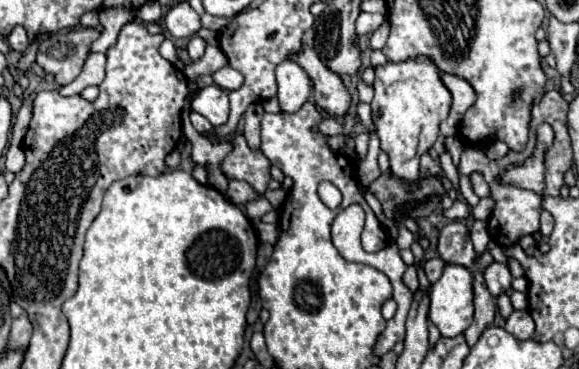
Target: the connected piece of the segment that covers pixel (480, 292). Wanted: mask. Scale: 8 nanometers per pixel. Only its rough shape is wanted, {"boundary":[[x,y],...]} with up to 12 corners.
{"boundary":[[489,252],[473,270],[475,316],[465,330],[473,346],[479,334],[493,322],[497,300],[485,286],[483,268],[491,264]]}

